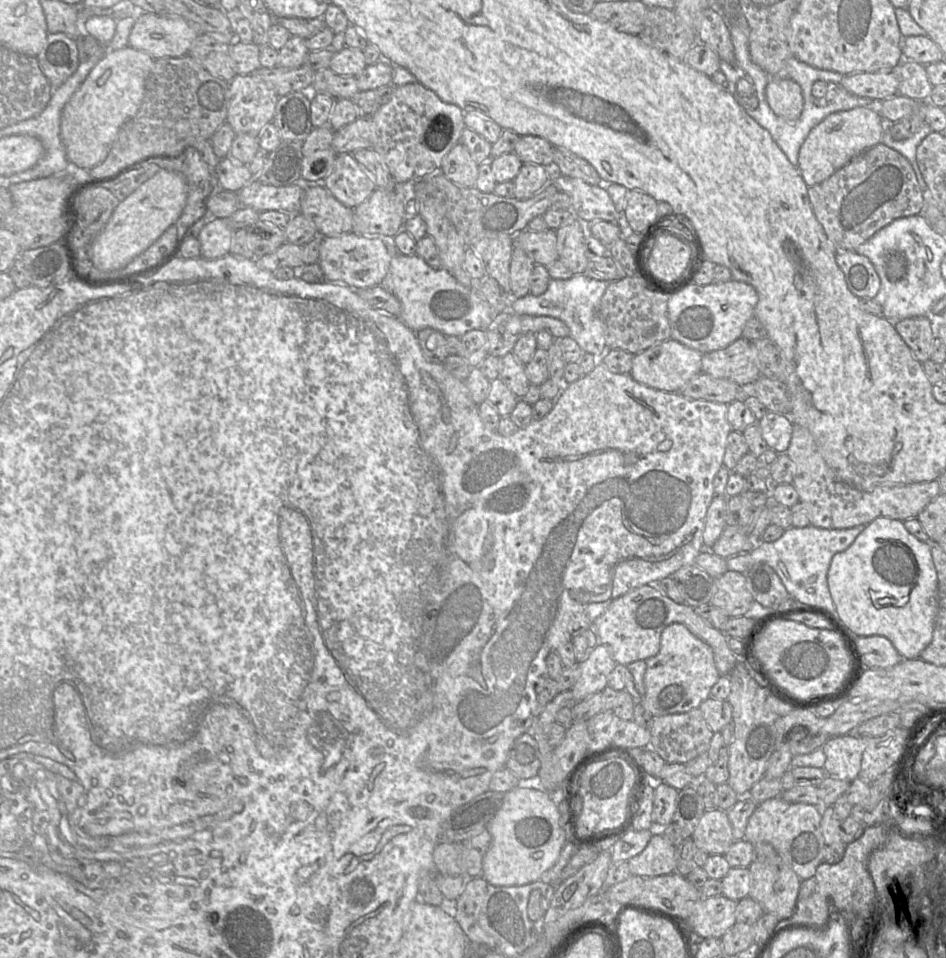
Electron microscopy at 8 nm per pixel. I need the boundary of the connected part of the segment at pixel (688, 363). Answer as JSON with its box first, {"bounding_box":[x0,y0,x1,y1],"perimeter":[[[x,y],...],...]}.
{"bounding_box":[630,338,702,392],"perimeter":[[[669,338],[635,354],[630,375],[635,381],[648,387],[665,392],[681,392],[694,376],[702,373],[702,355],[701,352]]]}

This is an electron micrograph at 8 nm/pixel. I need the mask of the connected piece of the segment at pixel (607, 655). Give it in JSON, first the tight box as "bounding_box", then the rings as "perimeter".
{"bounding_box":[571,643,616,702],"perimeter":[[[599,643],[582,662],[580,676],[571,688],[576,702],[602,692],[607,687],[608,676],[616,666],[609,648]]]}

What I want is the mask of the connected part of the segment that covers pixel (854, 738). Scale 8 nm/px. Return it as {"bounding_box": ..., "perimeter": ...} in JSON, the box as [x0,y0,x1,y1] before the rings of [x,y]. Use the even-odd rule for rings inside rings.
{"bounding_box":[822,733,863,782],"perimeter":[[[854,733],[829,738],[822,749],[826,755],[827,776],[852,782],[859,776],[863,756],[863,739]]]}

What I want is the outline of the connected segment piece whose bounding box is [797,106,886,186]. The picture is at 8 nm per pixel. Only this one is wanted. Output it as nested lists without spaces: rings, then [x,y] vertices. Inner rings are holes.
[[[859,106],[829,114],[809,132],[799,149],[797,167],[807,186],[824,181],[854,157],[881,143],[885,129],[886,121],[875,108]]]

